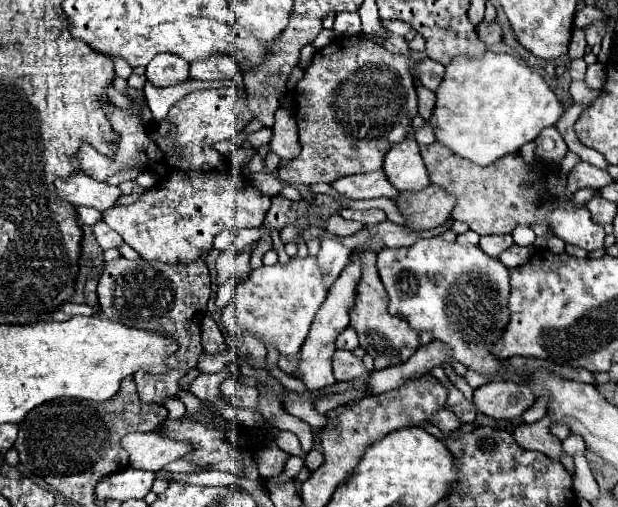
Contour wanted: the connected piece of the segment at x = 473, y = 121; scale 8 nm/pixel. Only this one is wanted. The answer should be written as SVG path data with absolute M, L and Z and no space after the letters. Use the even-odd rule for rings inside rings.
M486 51L480 59L460 55L446 65L440 89L436 89L436 109L428 123L436 143L486 167L508 153L520 151L524 143L534 141L538 133L554 125L564 111L562 101L528 65L518 63L512 55Z

